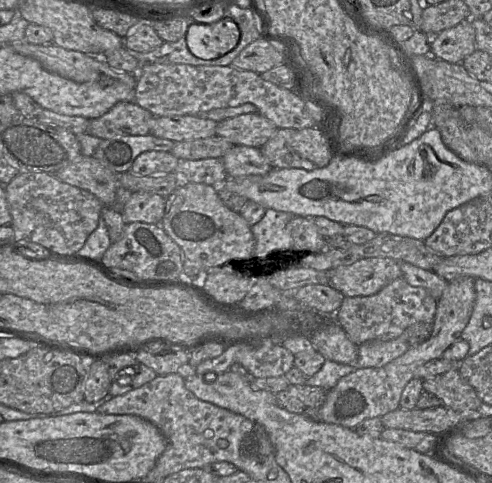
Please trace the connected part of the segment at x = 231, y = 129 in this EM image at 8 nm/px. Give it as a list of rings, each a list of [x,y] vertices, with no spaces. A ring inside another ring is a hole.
[[[260,113],[237,115],[217,123],[216,135],[235,146],[261,148],[278,127]]]

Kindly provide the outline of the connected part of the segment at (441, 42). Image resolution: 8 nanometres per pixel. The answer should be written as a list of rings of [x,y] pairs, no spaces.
[[[471,19],[430,38],[430,55],[451,64],[459,64],[476,50],[475,29]]]

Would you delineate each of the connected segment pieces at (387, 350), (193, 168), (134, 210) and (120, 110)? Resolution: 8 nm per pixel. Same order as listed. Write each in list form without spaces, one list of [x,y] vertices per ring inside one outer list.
[[[406,330],[396,339],[374,340],[359,346],[355,369],[380,368],[403,355],[410,348]]]
[[[222,158],[180,160],[175,172],[183,182],[220,186],[227,179]]]
[[[134,192],[122,208],[126,222],[160,224],[166,207],[166,198],[148,192]]]
[[[134,101],[115,104],[99,118],[89,120],[87,134],[109,140],[121,136],[148,135],[154,116]]]

